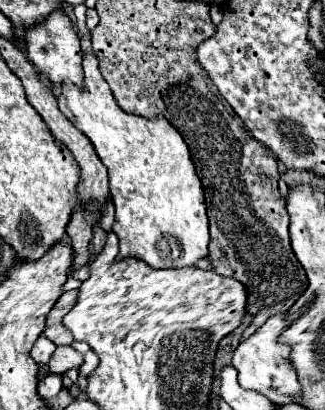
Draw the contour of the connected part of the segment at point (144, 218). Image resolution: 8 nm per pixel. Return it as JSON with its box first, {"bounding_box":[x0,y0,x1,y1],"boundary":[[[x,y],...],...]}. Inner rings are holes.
{"bounding_box":[58,51,210,269],"boundary":[[[92,51],[82,53],[82,67],[84,89],[62,81],[58,109],[92,141],[96,155],[108,169],[116,209],[112,231],[118,235],[120,247],[116,259],[138,257],[152,269],[194,265],[206,257],[210,233],[202,183],[186,143],[162,115],[146,119],[124,113],[114,103]]]}

